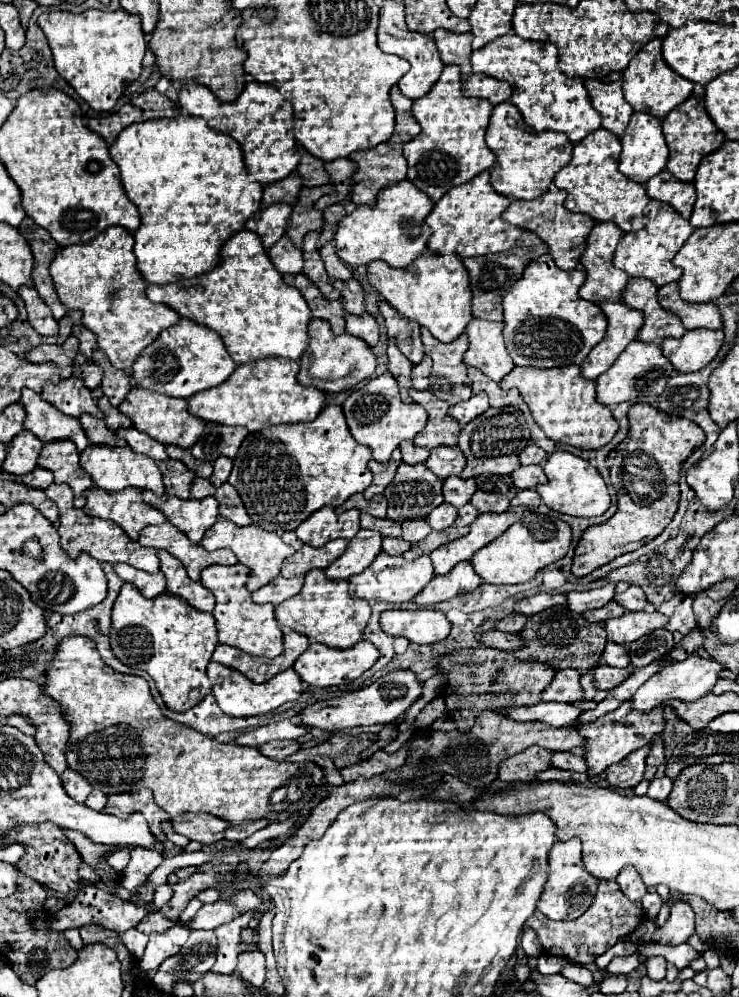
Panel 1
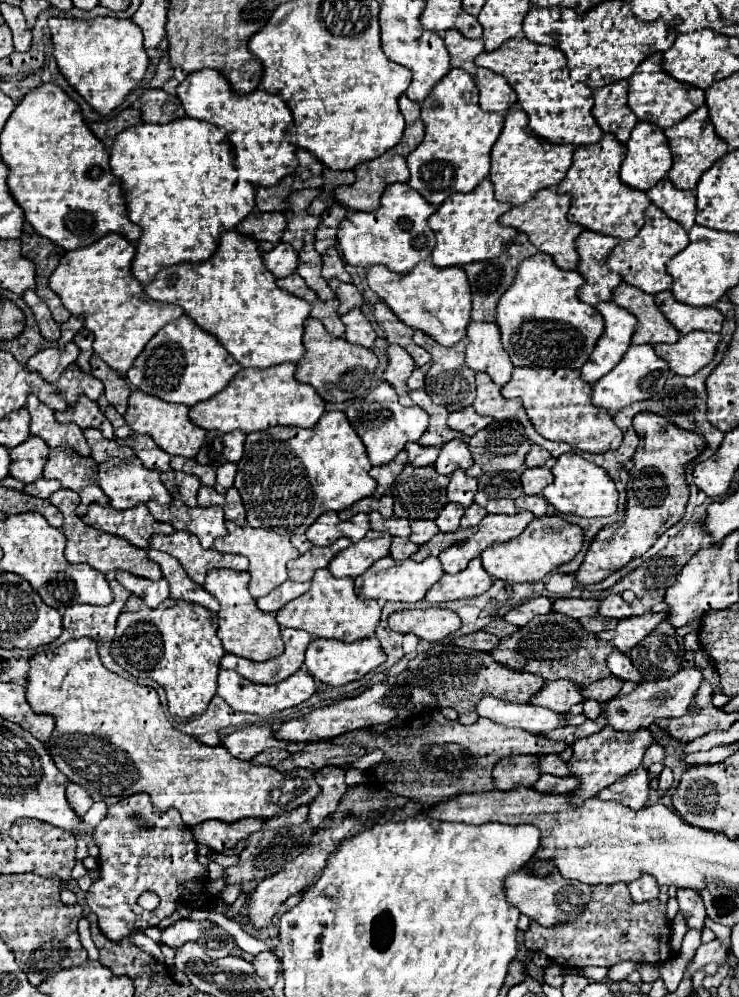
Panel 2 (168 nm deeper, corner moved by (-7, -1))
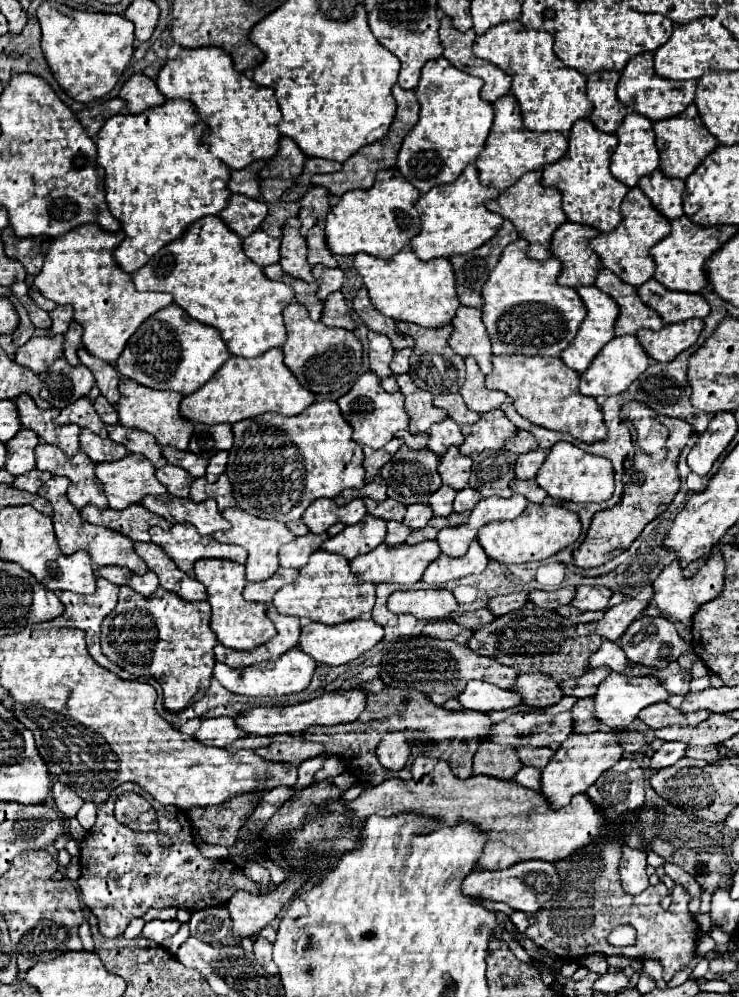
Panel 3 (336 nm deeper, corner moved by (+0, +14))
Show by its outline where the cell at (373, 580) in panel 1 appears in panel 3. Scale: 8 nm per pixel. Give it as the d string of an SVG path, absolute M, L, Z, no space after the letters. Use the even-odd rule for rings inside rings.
M423 541L417 545L387 545L381 543L379 547L375 547L373 551L359 555L351 561L351 571L361 579L361 581L369 581L369 583L397 583L397 585L405 585L411 587L417 581L421 581L423 571L427 569L427 565L431 561L435 561L441 555L441 549L437 545L437 541Z

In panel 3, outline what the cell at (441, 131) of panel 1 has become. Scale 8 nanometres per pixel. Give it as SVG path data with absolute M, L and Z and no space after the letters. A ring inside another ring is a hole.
M445 57L427 61L421 69L421 81L415 91L421 105L419 121L403 139L397 157L397 169L421 193L455 181L481 153L495 117L491 103L479 97L481 87L483 81L453 67Z

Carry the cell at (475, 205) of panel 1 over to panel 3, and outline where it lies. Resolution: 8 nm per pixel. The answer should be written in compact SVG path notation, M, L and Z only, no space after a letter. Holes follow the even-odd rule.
M467 165L459 179L447 185L437 185L431 191L423 193L415 201L415 209L421 217L421 231L415 239L411 239L411 249L423 261L435 257L451 257L457 253L469 253L489 241L499 225L503 223L501 215L487 211L485 201L497 197L499 191L495 187L483 187L477 177L475 165Z

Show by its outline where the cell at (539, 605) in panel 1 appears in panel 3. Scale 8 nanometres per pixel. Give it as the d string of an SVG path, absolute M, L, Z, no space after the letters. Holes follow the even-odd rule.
M519 591L519 593L511 593L511 595L493 597L493 599L489 601L487 609L489 609L495 617L501 617L501 615L507 615L507 613L513 613L513 611L521 609L525 603L527 603L527 593L525 593L525 591Z

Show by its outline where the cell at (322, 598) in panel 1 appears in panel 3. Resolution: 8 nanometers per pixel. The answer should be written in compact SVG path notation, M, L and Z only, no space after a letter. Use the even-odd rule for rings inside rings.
M321 549L309 557L309 563L305 567L301 567L299 577L293 583L279 589L279 593L275 593L273 599L273 605L281 615L295 615L301 619L319 621L327 625L337 625L369 615L373 603L375 603L375 585L359 581L351 573L349 561L343 555L327 553Z

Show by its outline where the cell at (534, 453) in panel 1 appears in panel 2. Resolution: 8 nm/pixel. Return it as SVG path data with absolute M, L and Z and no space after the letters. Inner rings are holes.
M532 444L532 450L526 454L526 466L528 468L534 468L534 466L544 466L544 464L550 464L552 462L552 456L548 450Z

